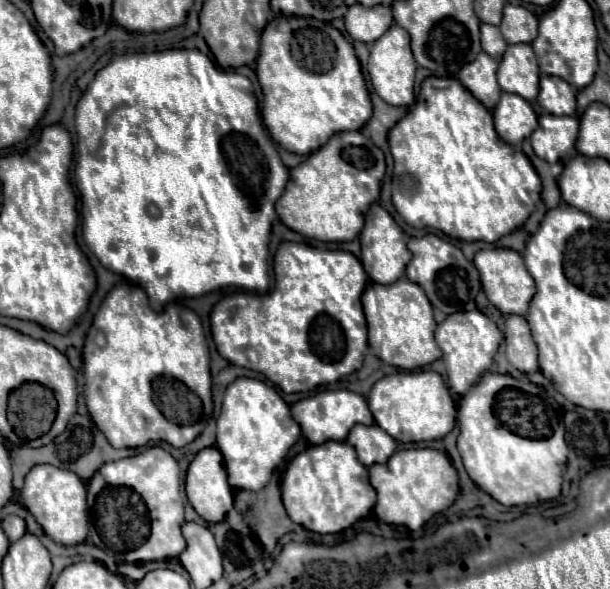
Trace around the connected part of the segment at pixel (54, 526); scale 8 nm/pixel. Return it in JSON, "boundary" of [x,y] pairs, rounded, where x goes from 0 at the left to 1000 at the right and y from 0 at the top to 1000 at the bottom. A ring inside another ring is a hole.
{"boundary":[[[57,789],[44,810],[34,834],[34,847],[48,871],[61,881],[70,902],[100,925],[126,925],[143,912],[143,854],[139,854],[139,820],[110,796],[93,796],[87,789]]]}

